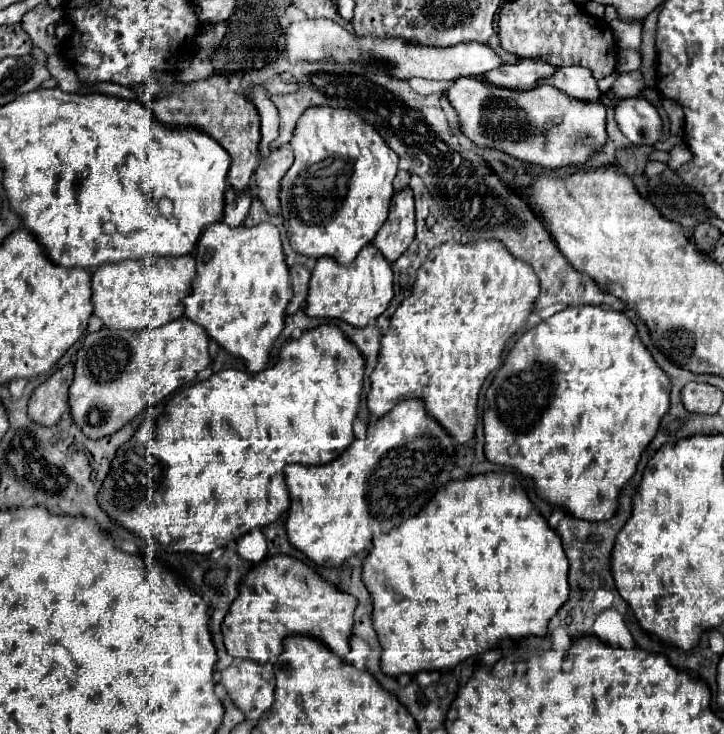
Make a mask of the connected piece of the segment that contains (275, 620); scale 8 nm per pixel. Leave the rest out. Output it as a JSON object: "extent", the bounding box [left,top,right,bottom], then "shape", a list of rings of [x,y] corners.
{"extent":[222,554,358,664],"shape":[[[276,554],[256,564],[242,580],[240,594],[222,622],[224,644],[230,656],[264,664],[278,660],[286,636],[302,632],[316,636],[334,654],[344,656],[350,652],[356,606],[358,600],[354,596],[338,590],[302,560],[288,554]]]}

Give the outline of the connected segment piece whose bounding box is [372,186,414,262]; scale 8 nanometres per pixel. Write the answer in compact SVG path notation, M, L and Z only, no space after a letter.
M404 188L394 194L390 204L390 216L378 230L374 246L384 254L388 262L398 260L414 240L414 196L412 188Z

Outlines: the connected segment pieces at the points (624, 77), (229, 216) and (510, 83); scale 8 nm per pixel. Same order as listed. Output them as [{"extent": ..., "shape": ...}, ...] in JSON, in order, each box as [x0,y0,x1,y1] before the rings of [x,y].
[{"extent":[612,72,644,98],"shape":[[[628,72],[628,74],[620,74],[616,78],[616,82],[612,84],[612,90],[618,98],[634,98],[640,96],[640,92],[644,90],[644,78],[642,72]]]},{"extent":[224,188,252,226],"shape":[[[234,188],[226,190],[226,206],[224,206],[224,222],[230,226],[240,226],[248,214],[252,202],[252,188],[246,188],[238,194]]]},{"extent":[486,58,556,90],"shape":[[[524,58],[516,64],[504,64],[502,68],[498,68],[498,72],[488,72],[486,80],[492,84],[496,84],[498,88],[514,88],[514,90],[530,90],[536,84],[540,84],[542,80],[550,78],[556,74],[556,66],[546,64],[542,60],[532,60],[532,58]]]}]

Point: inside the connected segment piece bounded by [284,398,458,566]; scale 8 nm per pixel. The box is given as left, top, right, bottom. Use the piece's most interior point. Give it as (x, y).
(388, 477)

